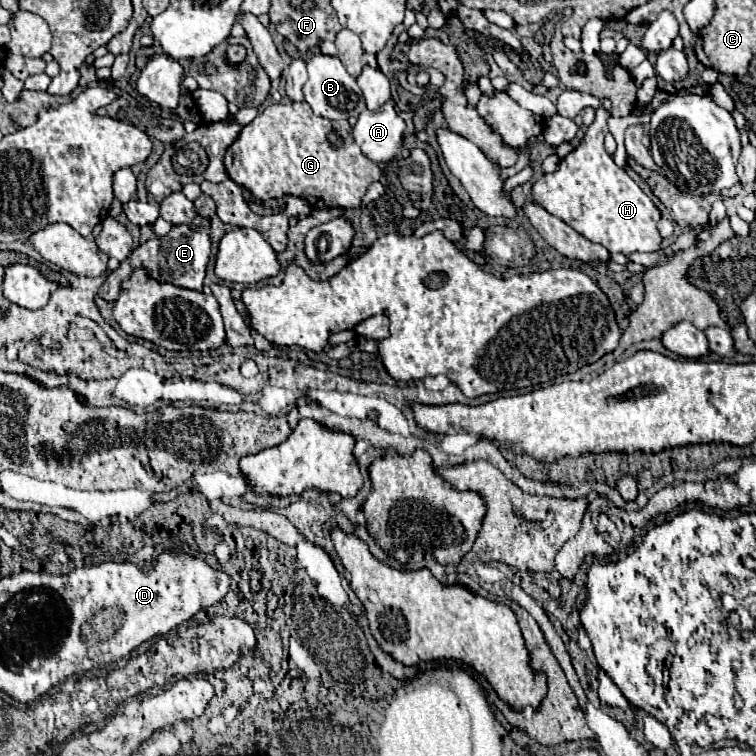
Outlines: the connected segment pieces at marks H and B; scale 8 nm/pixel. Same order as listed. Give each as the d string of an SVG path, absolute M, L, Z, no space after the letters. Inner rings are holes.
M602 98L600 102L602 106L596 110L596 118L588 126L580 146L562 160L558 172L544 174L532 186L532 198L584 238L602 244L608 252L620 252L624 256L632 252L656 252L662 242L656 228L660 212L626 170L616 166L612 156L604 150L612 102L608 98Z
M314 54L308 60L308 82L304 84L304 98L312 106L314 114L330 120L342 120L342 118L356 118L364 108L364 96L360 86L356 84L356 78L346 72L338 56L328 54Z

